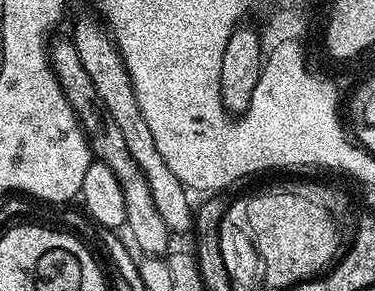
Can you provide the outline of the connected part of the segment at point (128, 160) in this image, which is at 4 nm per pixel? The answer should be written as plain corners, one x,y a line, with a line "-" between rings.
74,39
57,40
49,48
51,69
55,71
55,77
65,94
65,98
73,106
76,114
79,115
79,122
83,126
83,131
89,137
94,159
104,163
105,166
109,166
109,169
116,175
121,190
124,191
125,214
127,215
125,228
131,231
131,236
135,239
136,246
143,251
144,257
162,257
172,247
170,244
173,240
173,234
169,230
169,226
165,226
165,218
161,218
157,206
153,206
153,194
149,190
149,182
137,166
133,154
129,154
129,146
125,146
125,138
121,138
121,130
117,130
115,123
103,111
93,78
89,78
89,74
85,72
85,66
81,64
81,54
77,54

